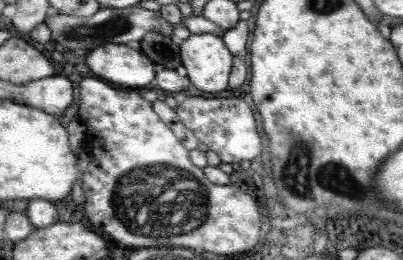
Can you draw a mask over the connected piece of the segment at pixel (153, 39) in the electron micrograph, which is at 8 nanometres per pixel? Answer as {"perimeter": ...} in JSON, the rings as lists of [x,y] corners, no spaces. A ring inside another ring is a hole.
{"perimeter":[[[158,30],[150,31],[142,37],[142,53],[150,57],[150,60],[158,62],[160,67],[174,69],[182,65],[180,46],[170,36],[164,36]]]}

